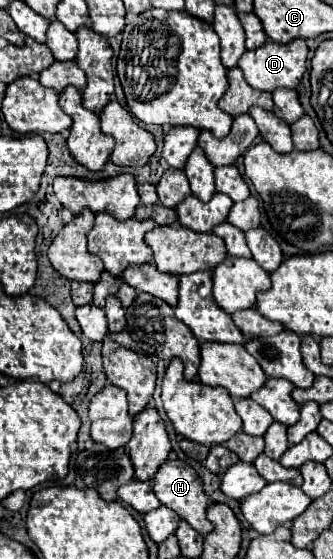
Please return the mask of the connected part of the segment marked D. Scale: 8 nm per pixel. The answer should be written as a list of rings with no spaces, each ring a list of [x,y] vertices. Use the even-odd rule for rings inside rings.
[[[295,38],[287,44],[275,44],[269,40],[255,50],[247,50],[239,60],[239,68],[243,70],[243,76],[249,86],[257,90],[273,92],[279,86],[295,88],[305,74],[305,62],[307,62],[307,42],[303,38]]]

